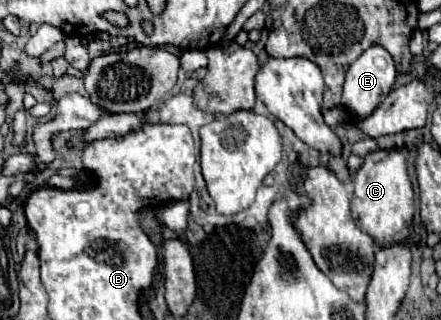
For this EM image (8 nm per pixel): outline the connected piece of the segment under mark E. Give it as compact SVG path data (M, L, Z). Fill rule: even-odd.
M381 46L367 48L347 70L341 106L347 106L347 114L351 114L351 118L355 118L355 122L359 122L359 118L367 118L367 114L371 114L371 110L375 110L375 106L379 106L379 102L383 102L383 98L389 94L389 90L393 88L395 76L397 76L397 72L395 72L391 54Z

